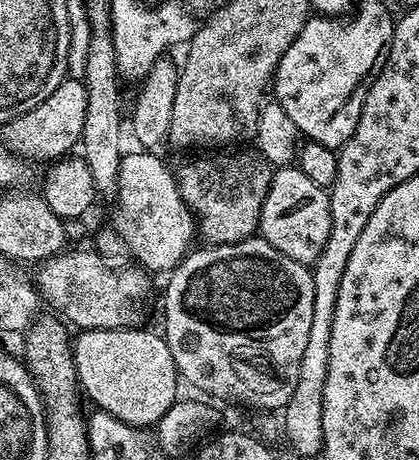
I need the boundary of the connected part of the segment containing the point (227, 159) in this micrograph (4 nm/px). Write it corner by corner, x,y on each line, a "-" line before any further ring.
218,151
215,157
194,157
191,161
183,163
179,169
176,169
176,176
178,179
178,190
180,195
184,199
184,203
190,212
193,214
193,218
196,222
196,233
199,238
203,237
203,242
211,245
231,245
237,241
243,241
249,237
255,236
258,233
258,224
260,223
260,211
264,207
264,199
268,195
268,187
272,183
274,178
274,169
268,163
268,159
264,159
261,153
257,151
251,151
251,153
234,153
238,151

